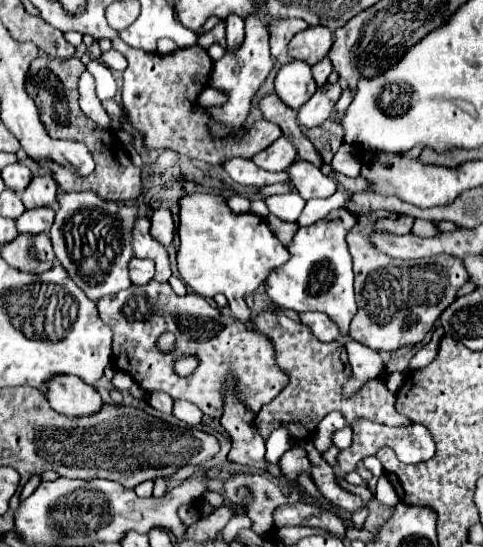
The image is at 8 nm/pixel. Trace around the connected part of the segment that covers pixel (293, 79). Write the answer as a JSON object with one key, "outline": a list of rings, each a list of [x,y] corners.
{"outline":[[[292,60],[278,70],[274,88],[276,88],[278,98],[292,110],[298,110],[316,92],[310,66],[300,60]]]}

